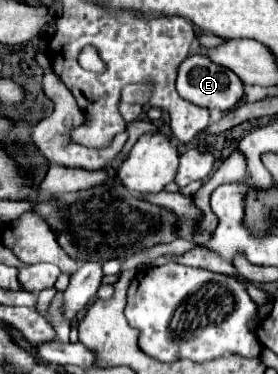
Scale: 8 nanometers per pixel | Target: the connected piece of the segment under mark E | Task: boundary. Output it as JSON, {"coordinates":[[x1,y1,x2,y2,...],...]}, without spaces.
{"coordinates":[[192,55,186,61,182,61,182,65,178,67,176,89,178,89,180,97,184,97,186,101,190,101,190,103,194,103,198,107,228,111,228,109,232,109,242,99,242,95,244,95,242,87,244,85,242,85,242,81,238,79,238,75,234,71,212,63,204,55]]}

